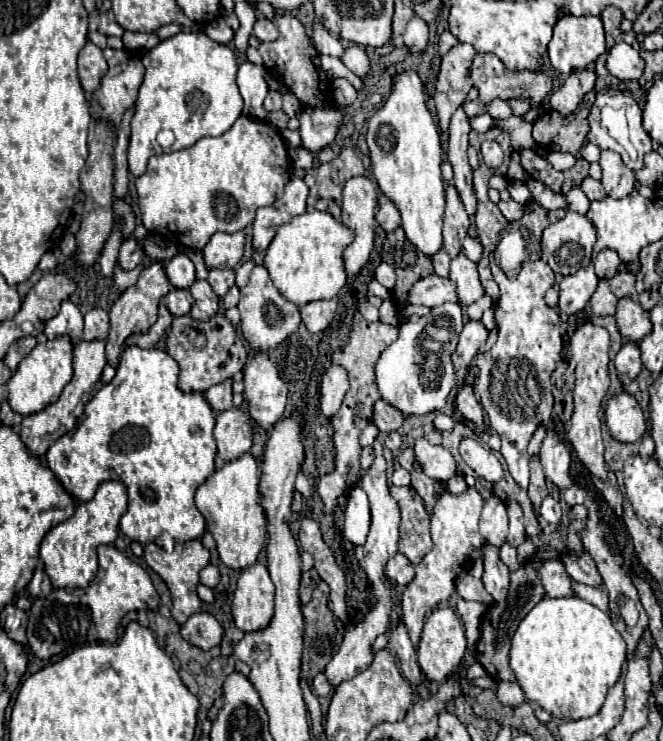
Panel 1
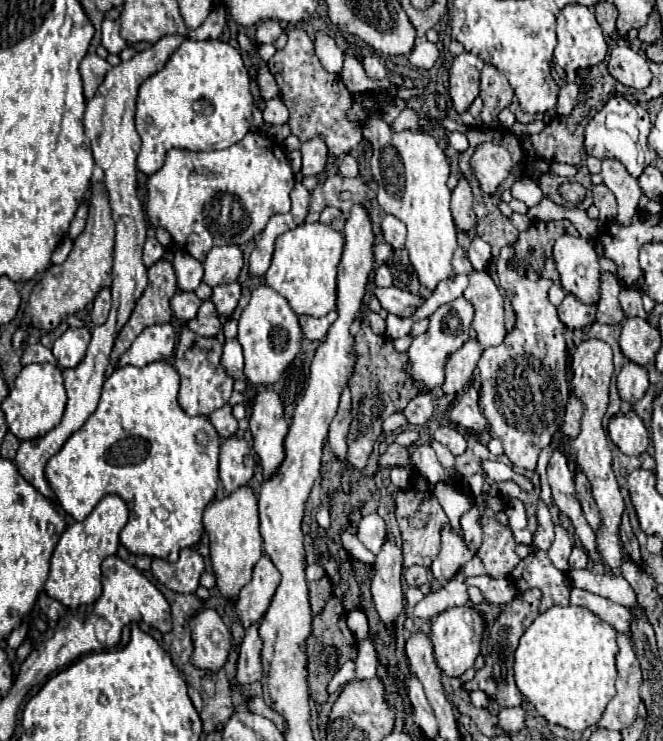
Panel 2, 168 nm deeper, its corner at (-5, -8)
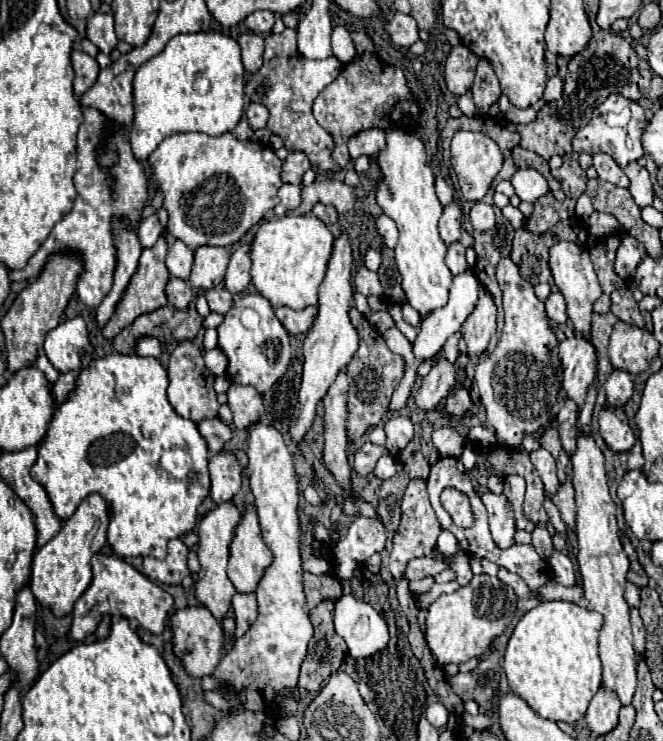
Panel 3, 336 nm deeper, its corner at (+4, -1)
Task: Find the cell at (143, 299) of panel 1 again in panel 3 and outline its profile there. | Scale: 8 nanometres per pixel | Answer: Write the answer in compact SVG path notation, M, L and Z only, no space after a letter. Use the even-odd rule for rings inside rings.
M160 237L160 239L156 241L156 245L154 245L154 247L150 247L150 249L144 249L144 251L142 251L142 255L140 255L140 265L138 265L136 275L130 279L130 285L126 287L126 293L124 293L122 301L118 303L114 317L112 317L112 319L108 321L108 325L102 329L104 339L112 341L112 339L122 331L122 329L130 327L138 315L150 313L150 311L160 309L160 307L164 307L164 305L166 305L164 287L166 287L166 283L168 283L170 273L168 273L168 269L166 269L164 259L166 259L166 241L164 241L164 237Z

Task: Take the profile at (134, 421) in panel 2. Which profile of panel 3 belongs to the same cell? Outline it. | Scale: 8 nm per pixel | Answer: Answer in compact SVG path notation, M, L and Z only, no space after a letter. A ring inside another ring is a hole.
M110 353L98 361L94 359L78 377L78 387L70 393L70 399L56 409L30 471L32 479L46 489L60 519L68 519L90 493L100 493L110 507L108 543L124 559L136 555L164 559L168 541L194 529L198 507L210 493L206 439L198 433L194 421L180 417L172 409L166 399L166 387L166 369L154 357Z

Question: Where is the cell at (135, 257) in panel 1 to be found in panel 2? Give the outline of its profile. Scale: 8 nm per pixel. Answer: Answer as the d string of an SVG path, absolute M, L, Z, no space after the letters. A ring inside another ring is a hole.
M147 238L145 248L143 248L143 262L147 266L151 266L151 264L159 262L163 258L163 254L165 254L165 248L159 244L159 240L157 238Z

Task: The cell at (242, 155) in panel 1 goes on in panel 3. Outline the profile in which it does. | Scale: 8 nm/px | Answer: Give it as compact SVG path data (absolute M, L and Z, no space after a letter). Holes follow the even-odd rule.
M204 133L170 135L148 157L148 165L154 191L164 197L162 207L168 211L168 231L176 239L184 241L192 251L202 245L228 247L240 241L242 235L264 217L264 213L278 205L282 161L276 157L272 147L254 141L240 141L232 133L224 133L220 137L210 137Z

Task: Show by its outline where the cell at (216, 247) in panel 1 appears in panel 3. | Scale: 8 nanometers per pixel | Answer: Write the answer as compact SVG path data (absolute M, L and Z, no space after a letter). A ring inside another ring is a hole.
M198 247L194 253L194 267L190 285L194 289L212 289L224 281L230 253L224 247Z

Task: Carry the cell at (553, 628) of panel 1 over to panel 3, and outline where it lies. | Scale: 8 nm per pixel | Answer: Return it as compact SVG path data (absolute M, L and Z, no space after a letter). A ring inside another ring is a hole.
M542 601L538 607L530 609L512 631L508 649L504 655L504 671L512 693L522 697L540 717L550 721L578 723L594 693L600 689L602 671L598 657L598 633L602 629L602 615L588 611L576 603L566 601Z

